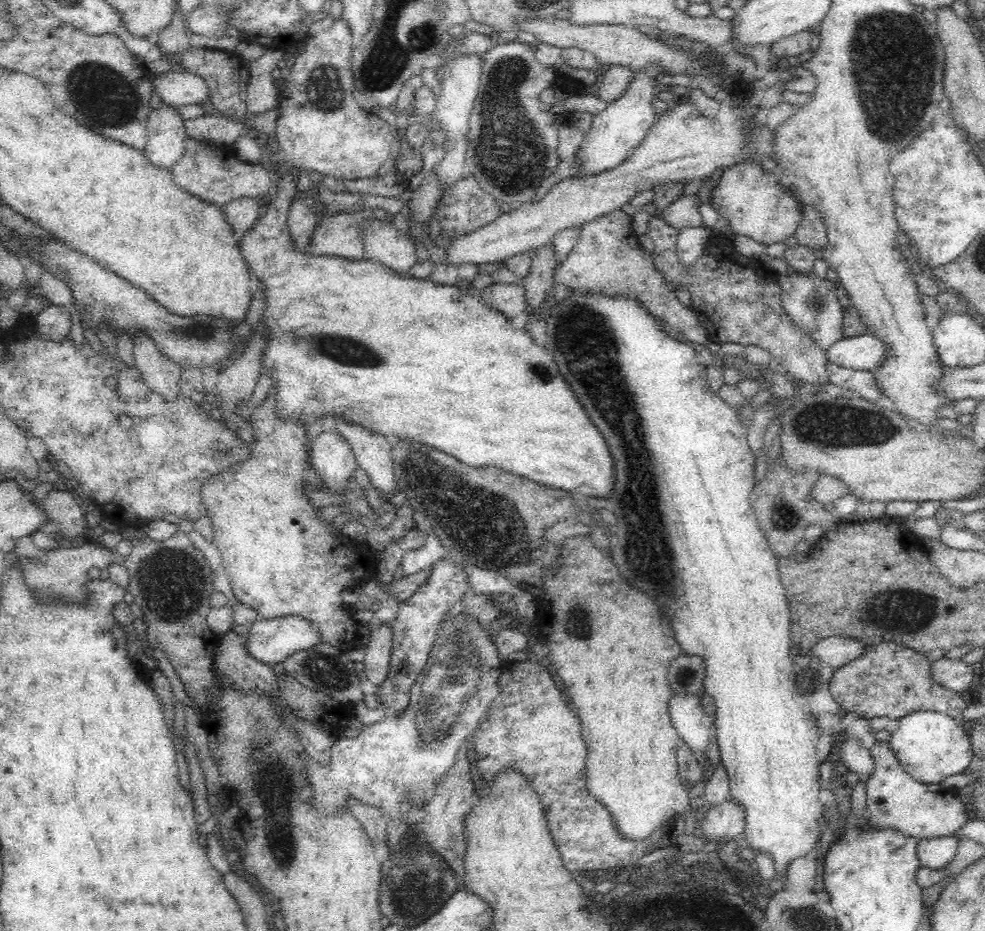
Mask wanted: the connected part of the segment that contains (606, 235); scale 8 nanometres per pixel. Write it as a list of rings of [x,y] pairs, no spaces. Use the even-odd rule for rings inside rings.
[[[616,209],[580,227],[576,246],[566,256],[562,266],[555,268],[553,279],[574,291],[595,291],[606,297],[632,297],[652,316],[668,322],[670,328],[688,341],[703,347],[710,342],[704,323],[697,313],[678,299],[672,286],[656,268],[653,254],[640,247],[632,229],[632,216]]]

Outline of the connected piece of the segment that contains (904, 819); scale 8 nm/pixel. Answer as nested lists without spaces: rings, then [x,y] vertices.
[[[876,742],[871,750],[874,760],[873,772],[865,783],[866,790],[866,824],[878,829],[892,829],[900,831],[914,839],[936,838],[950,836],[967,821],[964,813],[964,803],[956,797],[955,789],[947,789],[941,783],[922,783],[914,780],[902,768],[898,759],[892,753],[888,742]]]

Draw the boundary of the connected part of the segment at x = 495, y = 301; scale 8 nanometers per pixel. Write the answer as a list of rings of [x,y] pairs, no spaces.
[[[494,281],[476,293],[476,296],[487,307],[496,309],[509,319],[526,311],[523,283],[504,284]]]

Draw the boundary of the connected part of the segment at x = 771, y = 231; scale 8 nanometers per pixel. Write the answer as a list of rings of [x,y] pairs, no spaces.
[[[752,161],[724,168],[719,183],[710,191],[710,204],[718,216],[728,221],[734,235],[748,236],[768,246],[793,236],[802,220],[802,211],[792,191],[776,181],[774,174],[764,170],[760,163]]]

